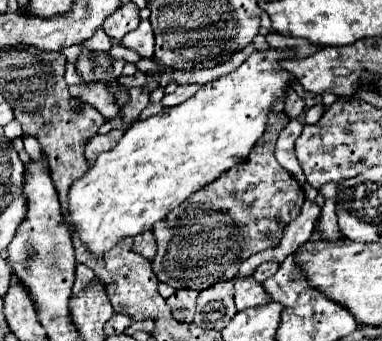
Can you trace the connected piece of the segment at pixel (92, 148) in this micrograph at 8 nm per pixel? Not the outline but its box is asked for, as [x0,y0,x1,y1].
[85,130,123,162]

